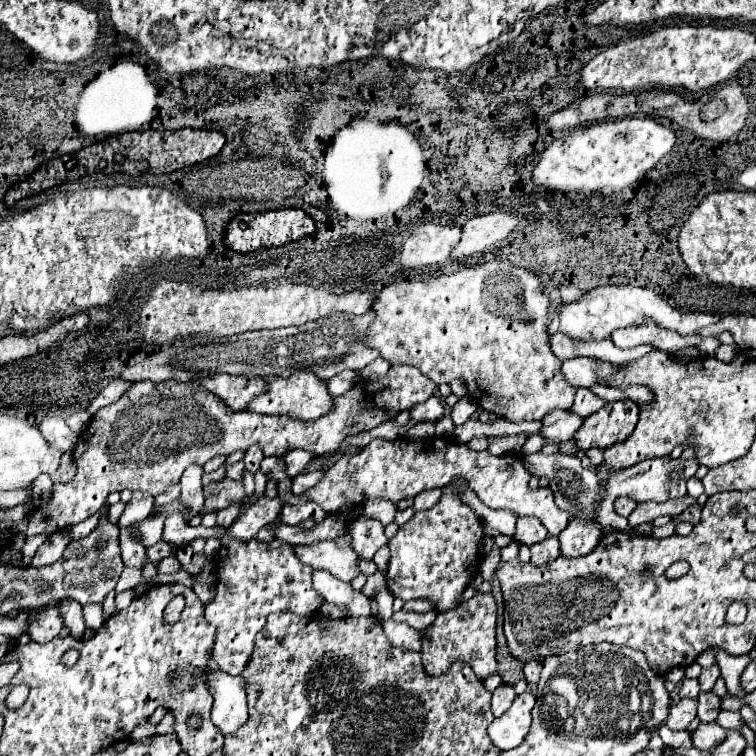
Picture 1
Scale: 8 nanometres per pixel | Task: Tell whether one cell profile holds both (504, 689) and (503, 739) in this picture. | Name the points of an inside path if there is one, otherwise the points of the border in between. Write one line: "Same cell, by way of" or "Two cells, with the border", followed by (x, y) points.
Two cells, with the border (494, 717), (502, 716), (513, 705), (516, 695)

